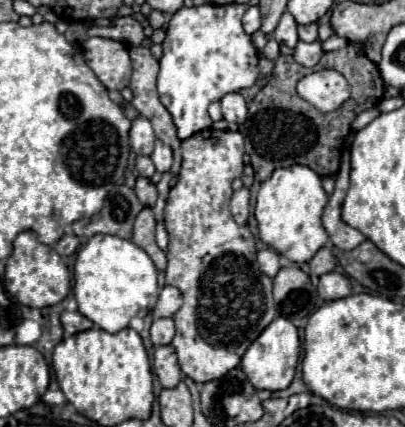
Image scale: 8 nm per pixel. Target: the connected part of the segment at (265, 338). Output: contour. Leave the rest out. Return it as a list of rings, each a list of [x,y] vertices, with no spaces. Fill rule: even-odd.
[[[275,318],[263,332],[253,340],[253,344],[247,348],[245,356],[241,358],[241,368],[249,376],[249,382],[257,390],[285,390],[293,376],[295,376],[295,366],[299,360],[299,334],[297,328],[285,320],[285,318]]]

